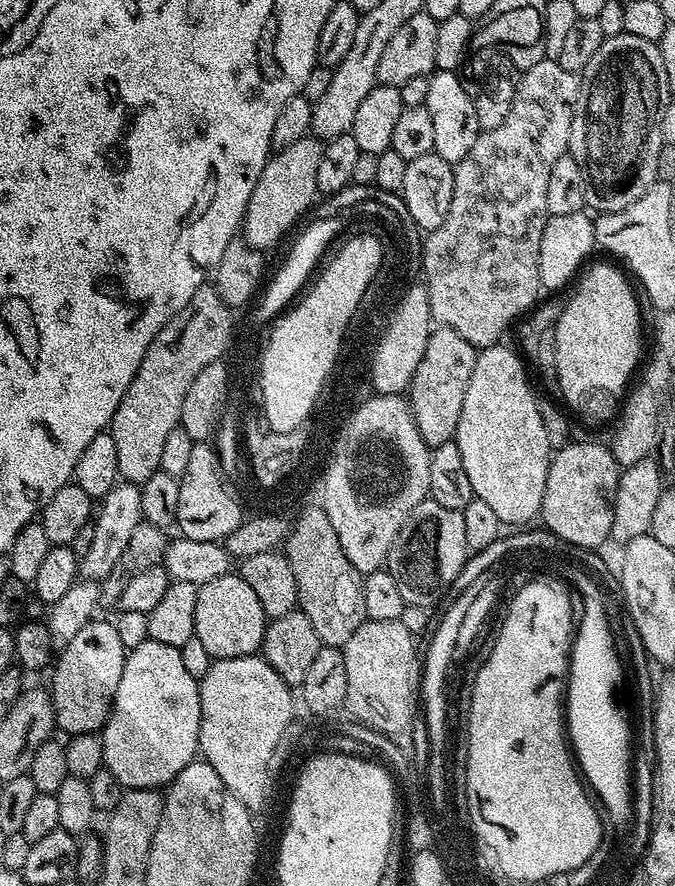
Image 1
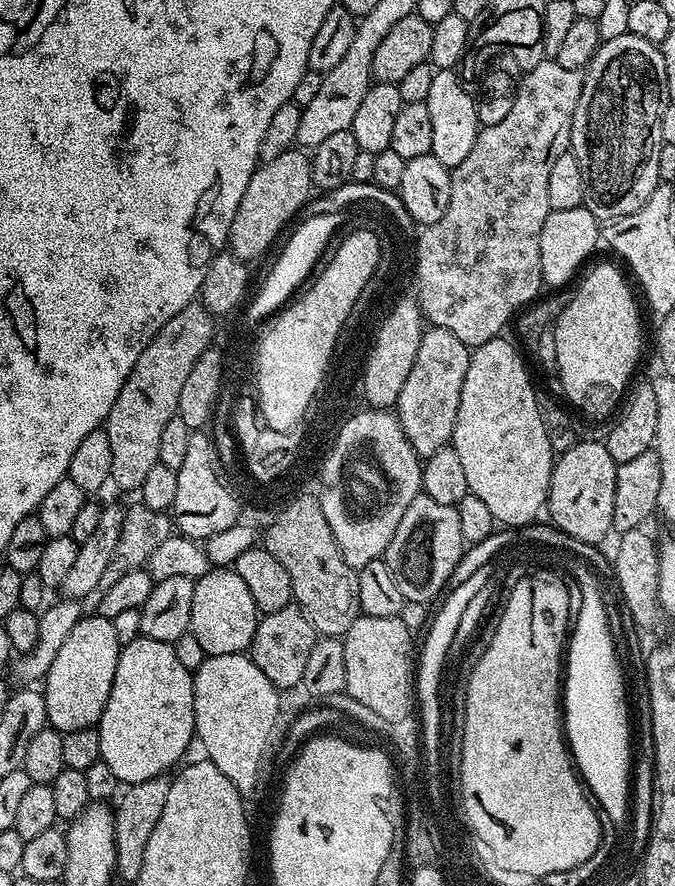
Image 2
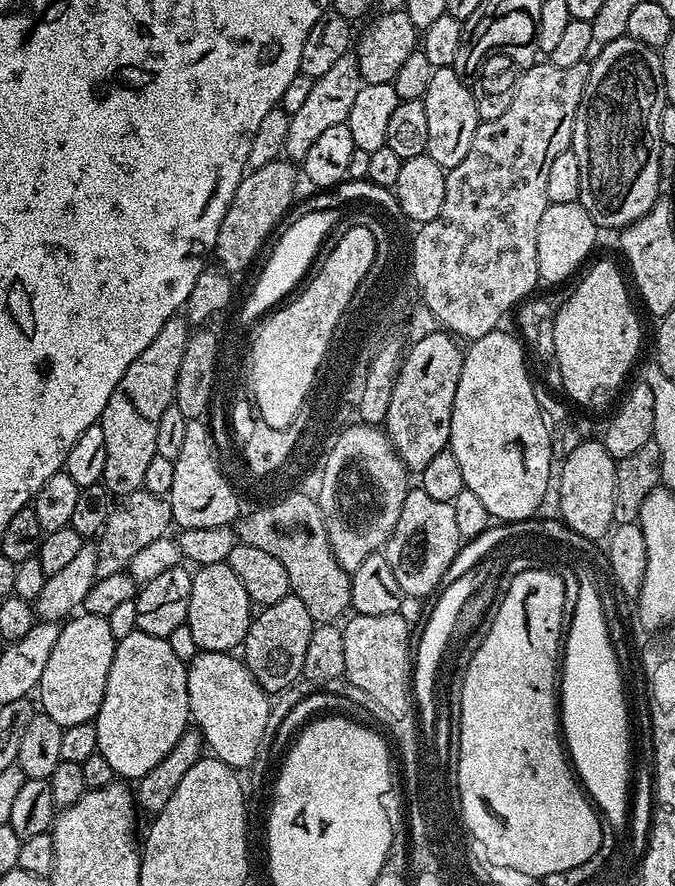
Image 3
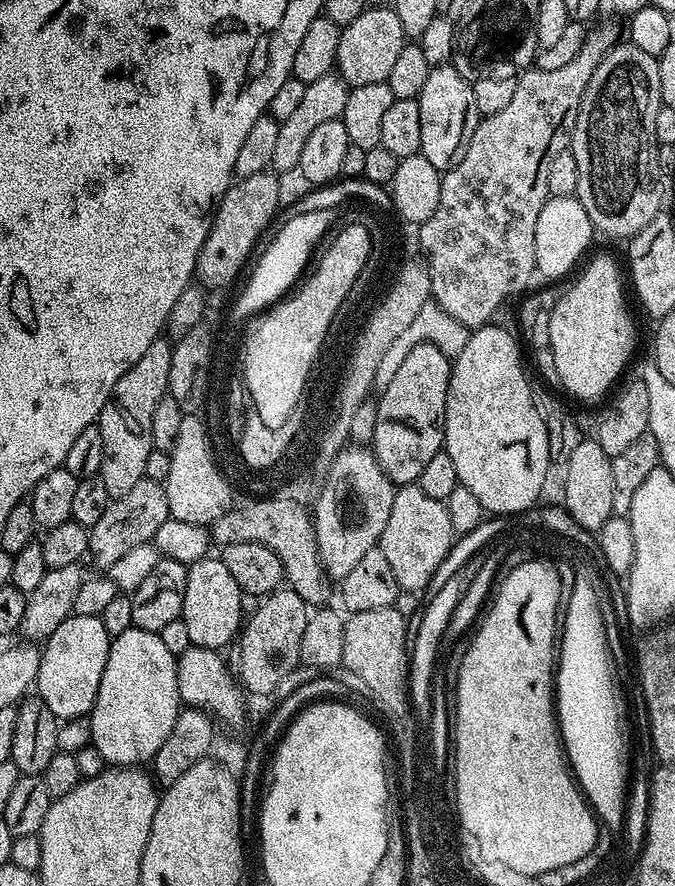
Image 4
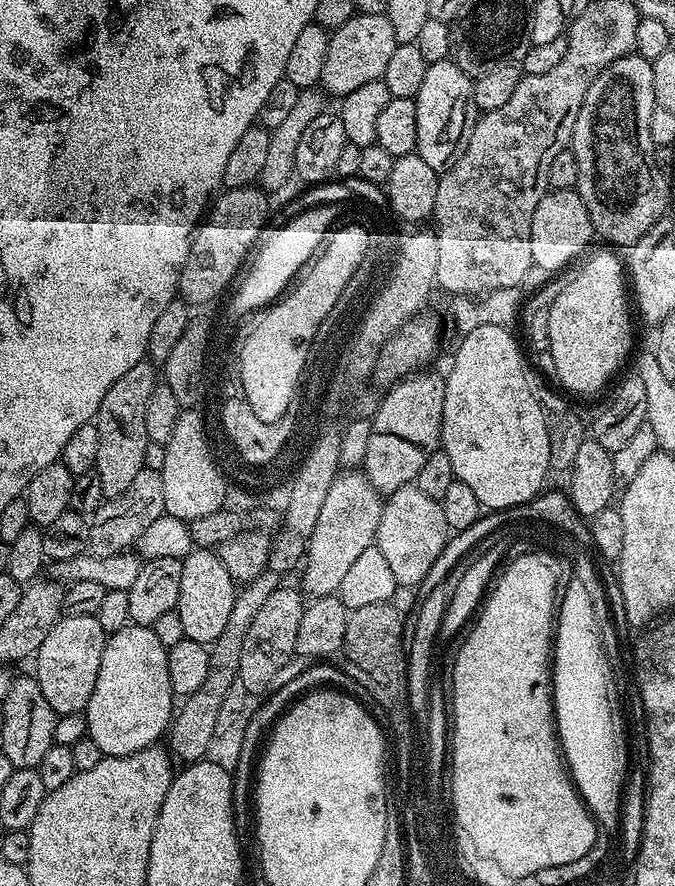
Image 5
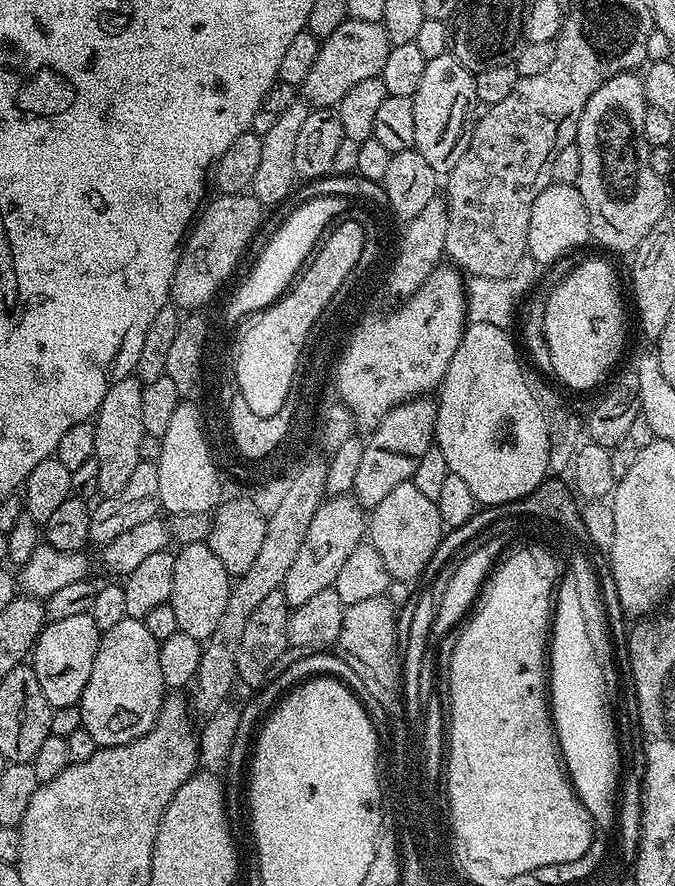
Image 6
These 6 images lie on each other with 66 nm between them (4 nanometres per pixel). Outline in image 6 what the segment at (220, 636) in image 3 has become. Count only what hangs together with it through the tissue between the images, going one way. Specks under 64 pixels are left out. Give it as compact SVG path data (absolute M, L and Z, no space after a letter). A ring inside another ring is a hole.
M207 543L185 544L179 551L175 553L174 588L170 602L178 617L180 631L190 634L190 638L205 642L214 633L214 628L226 611L227 598L233 585L226 566L218 562L218 554L214 554Z

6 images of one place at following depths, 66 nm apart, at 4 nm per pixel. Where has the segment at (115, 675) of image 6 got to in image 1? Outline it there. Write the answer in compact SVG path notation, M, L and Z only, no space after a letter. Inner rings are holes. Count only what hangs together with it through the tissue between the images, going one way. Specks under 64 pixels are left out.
M147 640L142 642L142 646L134 646L127 649L122 666L122 678L118 681L118 694L114 694L112 703L112 712L103 726L102 735L104 738L104 767L118 778L121 789L130 788L155 788L171 784L172 780L178 773L193 760L197 759L198 749L200 746L200 682L192 677L182 663L182 654L179 648L174 646L165 646L162 642Z

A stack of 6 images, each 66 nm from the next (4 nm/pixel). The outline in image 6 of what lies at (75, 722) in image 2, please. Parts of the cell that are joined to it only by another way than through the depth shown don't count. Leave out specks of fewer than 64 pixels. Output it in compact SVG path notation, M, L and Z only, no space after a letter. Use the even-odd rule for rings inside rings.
M91 612L48 620L45 623L32 645L30 667L52 709L80 703L82 690L86 690L86 682L90 679L90 669L94 667L94 654L98 654L101 635Z

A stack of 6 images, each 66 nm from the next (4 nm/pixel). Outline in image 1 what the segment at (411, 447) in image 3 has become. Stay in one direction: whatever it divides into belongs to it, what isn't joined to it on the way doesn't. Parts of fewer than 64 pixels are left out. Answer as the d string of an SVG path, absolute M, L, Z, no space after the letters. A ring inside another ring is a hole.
M433 327L430 342L426 342L426 354L422 354L422 363L418 370L414 370L414 378L406 393L418 434L422 434L429 449L442 446L442 442L450 442L456 435L466 386L470 386L470 374L474 374L477 351L473 344L462 338L462 334L449 328Z

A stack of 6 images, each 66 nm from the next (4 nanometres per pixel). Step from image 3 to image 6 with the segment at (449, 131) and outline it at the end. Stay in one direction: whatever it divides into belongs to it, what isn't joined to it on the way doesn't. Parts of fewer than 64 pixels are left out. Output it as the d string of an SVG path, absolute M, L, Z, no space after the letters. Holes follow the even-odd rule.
M451 54L429 60L422 73L422 82L412 95L412 101L415 151L420 152L426 162L430 162L436 173L452 172L454 166L458 166L458 158L466 154L466 146L470 146L470 138L477 121L477 117L472 116L472 111L478 108L475 75Z

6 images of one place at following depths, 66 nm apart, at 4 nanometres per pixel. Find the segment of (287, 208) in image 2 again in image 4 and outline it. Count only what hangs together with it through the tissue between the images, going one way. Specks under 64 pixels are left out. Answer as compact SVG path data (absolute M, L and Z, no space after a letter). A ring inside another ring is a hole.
M269 170L239 177L228 187L216 205L212 229L198 254L196 276L201 285L212 290L224 290L236 275L244 272L250 250L261 243L260 235L267 230L268 223L271 225L275 221L282 207L279 179L281 177L275 171Z

